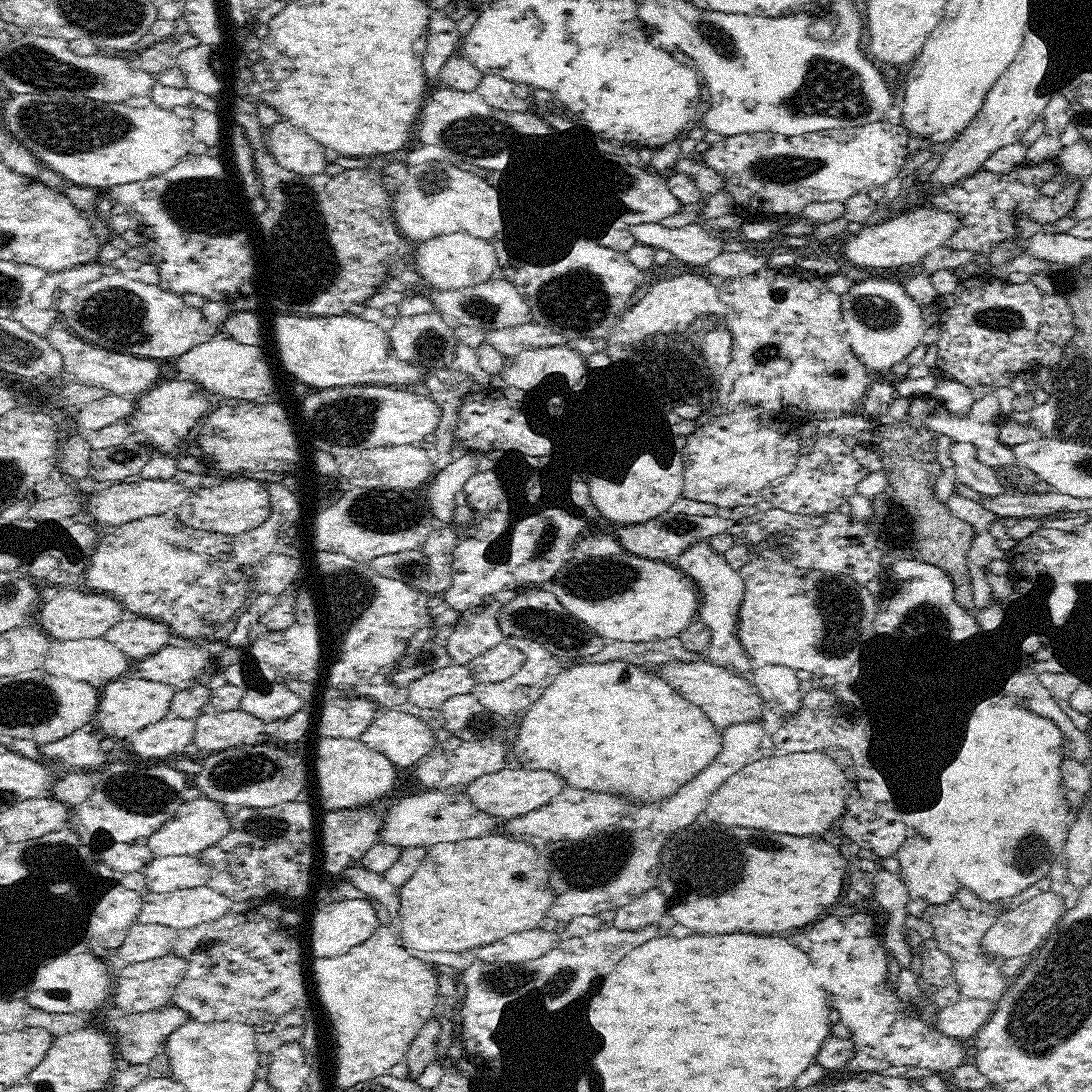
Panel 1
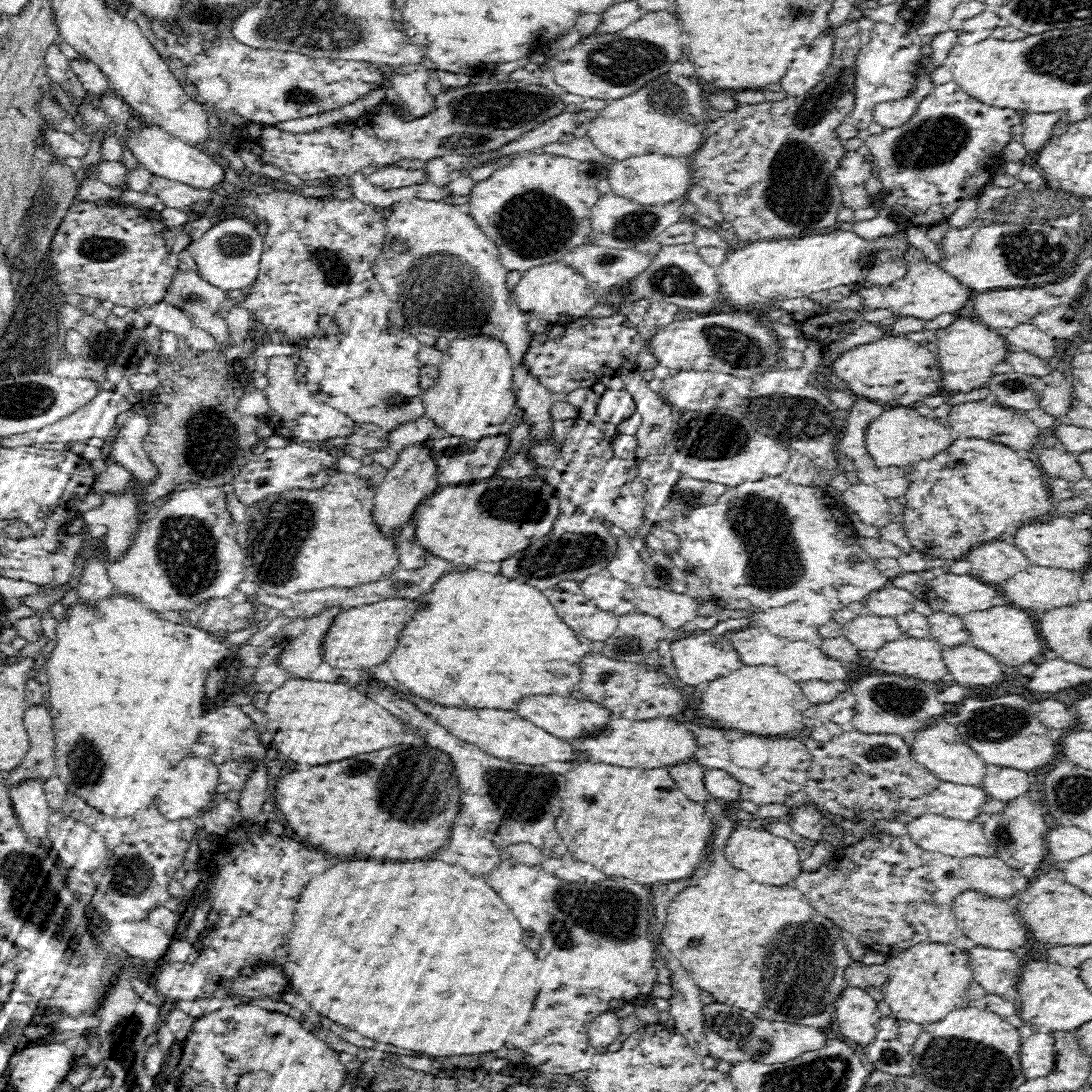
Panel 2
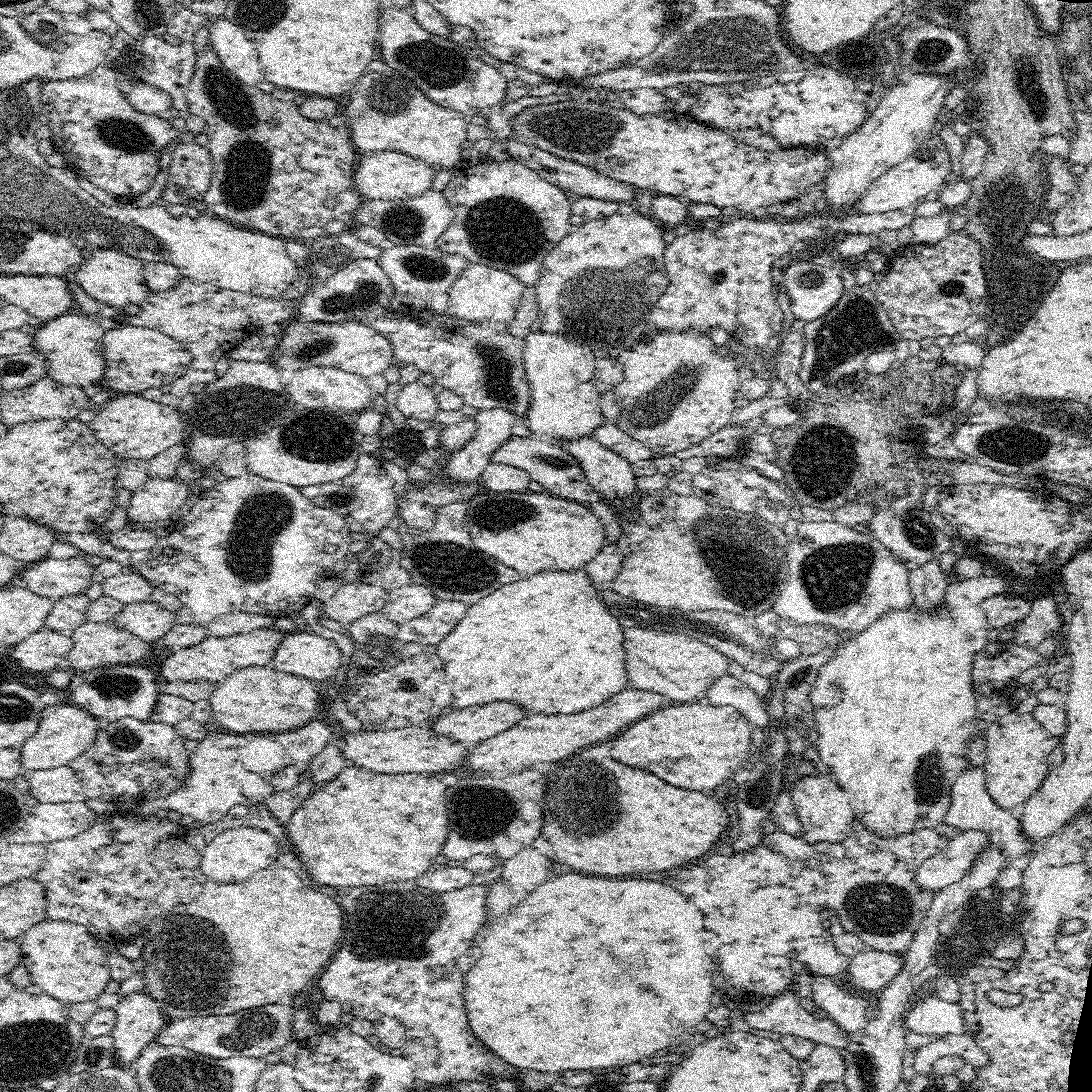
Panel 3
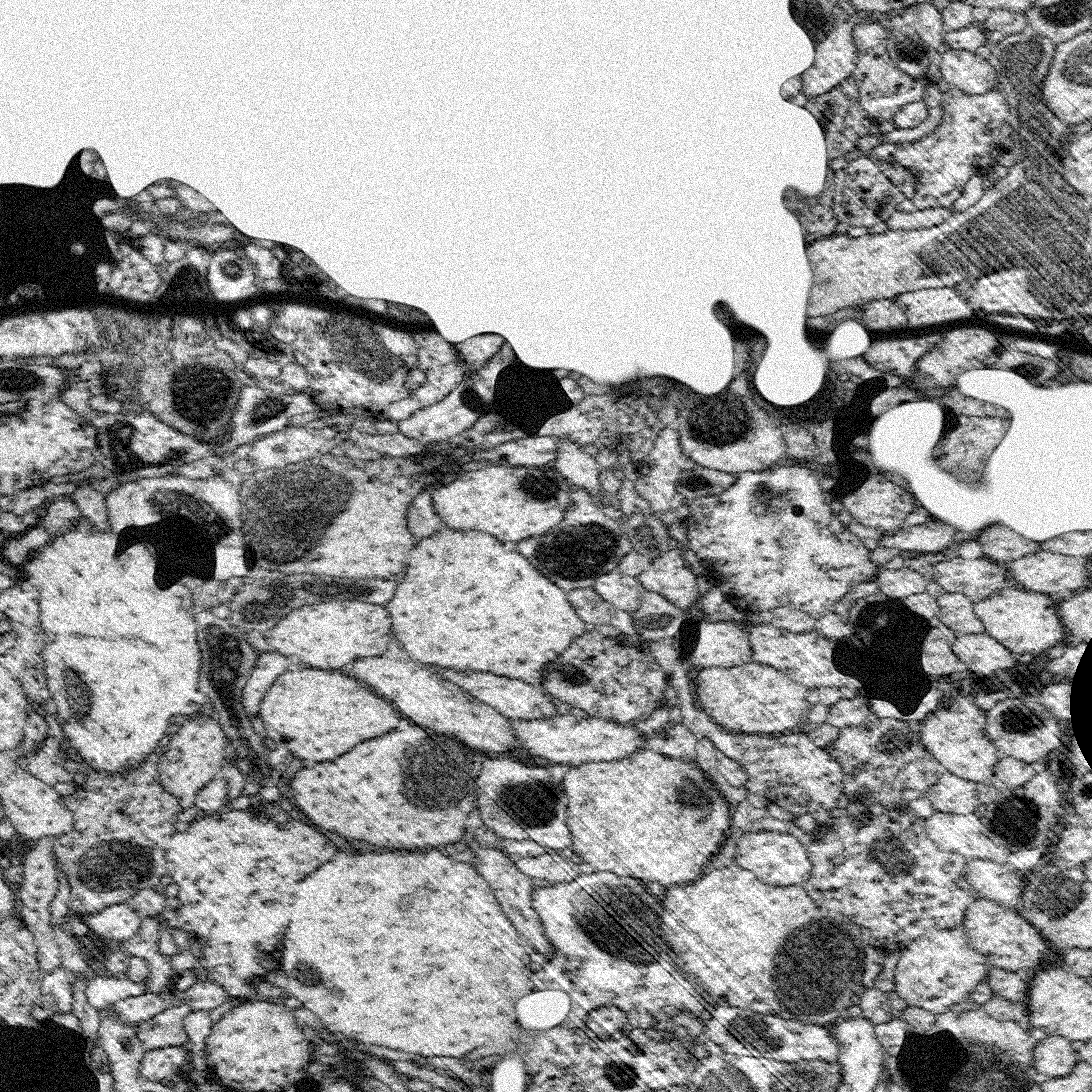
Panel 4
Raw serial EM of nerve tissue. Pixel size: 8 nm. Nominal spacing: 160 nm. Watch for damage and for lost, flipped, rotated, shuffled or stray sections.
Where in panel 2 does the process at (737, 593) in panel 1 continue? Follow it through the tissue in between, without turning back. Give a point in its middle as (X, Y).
(413, 479)

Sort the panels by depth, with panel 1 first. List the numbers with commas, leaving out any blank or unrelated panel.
1, 2, 3, 4

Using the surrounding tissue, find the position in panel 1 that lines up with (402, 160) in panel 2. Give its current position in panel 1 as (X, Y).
(707, 232)

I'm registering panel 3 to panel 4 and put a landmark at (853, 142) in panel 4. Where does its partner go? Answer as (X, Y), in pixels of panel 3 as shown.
(198, 123)

